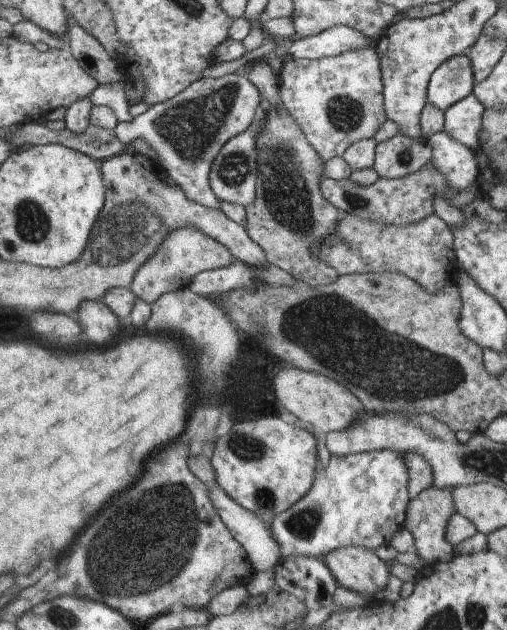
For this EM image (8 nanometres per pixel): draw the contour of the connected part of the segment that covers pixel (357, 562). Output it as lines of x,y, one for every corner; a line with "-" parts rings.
341,547
324,558
340,586
367,598
377,598
387,586
389,569
372,551

